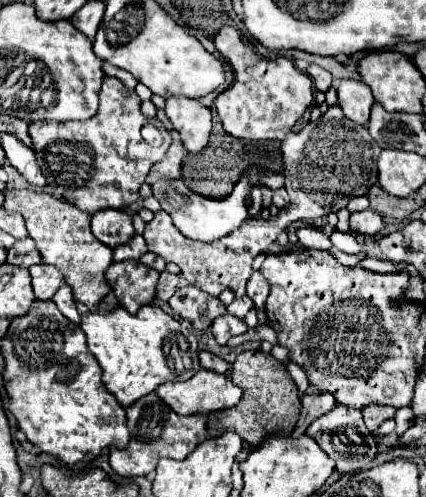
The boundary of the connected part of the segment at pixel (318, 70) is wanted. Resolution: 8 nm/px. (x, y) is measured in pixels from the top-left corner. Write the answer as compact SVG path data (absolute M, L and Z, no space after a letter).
M310 65L306 73L312 77L316 91L328 91L328 89L330 89L332 75L330 75L326 69L322 69L322 67L318 67L318 65Z

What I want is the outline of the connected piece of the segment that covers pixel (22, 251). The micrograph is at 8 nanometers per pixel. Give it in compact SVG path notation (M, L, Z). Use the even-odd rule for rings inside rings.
M30 237L22 239L22 241L16 241L12 245L12 249L8 251L8 263L10 265L16 265L16 267L32 267L36 263L42 263L40 255L36 253L36 247L34 247L34 241Z

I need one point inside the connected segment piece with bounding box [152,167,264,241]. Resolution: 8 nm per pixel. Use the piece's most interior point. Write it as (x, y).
(197, 217)

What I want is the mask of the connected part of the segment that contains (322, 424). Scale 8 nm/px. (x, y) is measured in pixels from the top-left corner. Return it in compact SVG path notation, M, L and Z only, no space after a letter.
M336 405L328 415L318 417L306 431L308 437L312 437L322 449L324 453L336 461L336 471L346 475L346 473L358 473L364 471L368 463L374 461L374 457L378 455L376 449L376 435L370 433L364 427L362 421L362 411L354 409L354 407L346 407L346 405Z

